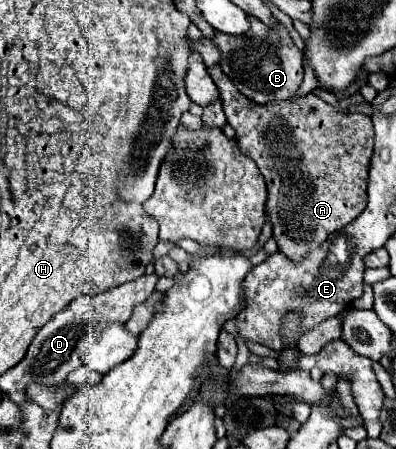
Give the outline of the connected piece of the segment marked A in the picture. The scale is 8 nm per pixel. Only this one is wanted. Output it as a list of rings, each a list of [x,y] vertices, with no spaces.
[[[211,67],[209,69],[209,75],[211,79],[215,81],[215,85],[219,87],[219,93],[221,93],[221,103],[223,103],[223,111],[225,115],[229,117],[227,123],[235,129],[235,141],[239,145],[239,151],[247,157],[251,157],[261,175],[265,177],[265,183],[267,183],[267,203],[265,203],[265,211],[269,215],[269,221],[273,225],[273,237],[279,245],[279,251],[285,255],[285,257],[291,257],[293,261],[301,261],[311,249],[319,247],[327,235],[343,229],[345,225],[349,225],[357,215],[363,213],[363,209],[367,207],[367,175],[369,175],[369,161],[371,161],[371,155],[373,155],[373,125],[371,125],[371,117],[363,115],[363,113],[351,113],[351,111],[337,111],[333,107],[329,107],[329,103],[321,101],[319,97],[315,97],[313,93],[307,93],[303,97],[297,97],[297,99],[287,99],[287,101],[269,101],[267,105],[259,105],[247,97],[243,97],[243,93],[239,93],[239,89],[235,89],[235,85],[231,83],[231,79],[219,69],[219,67]]]

